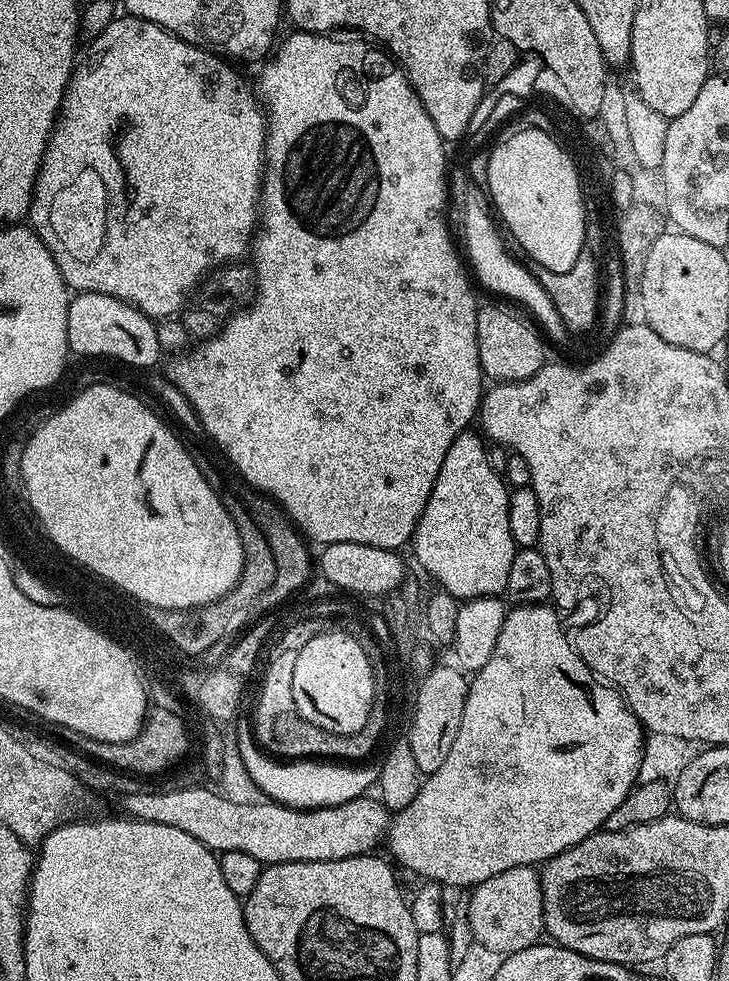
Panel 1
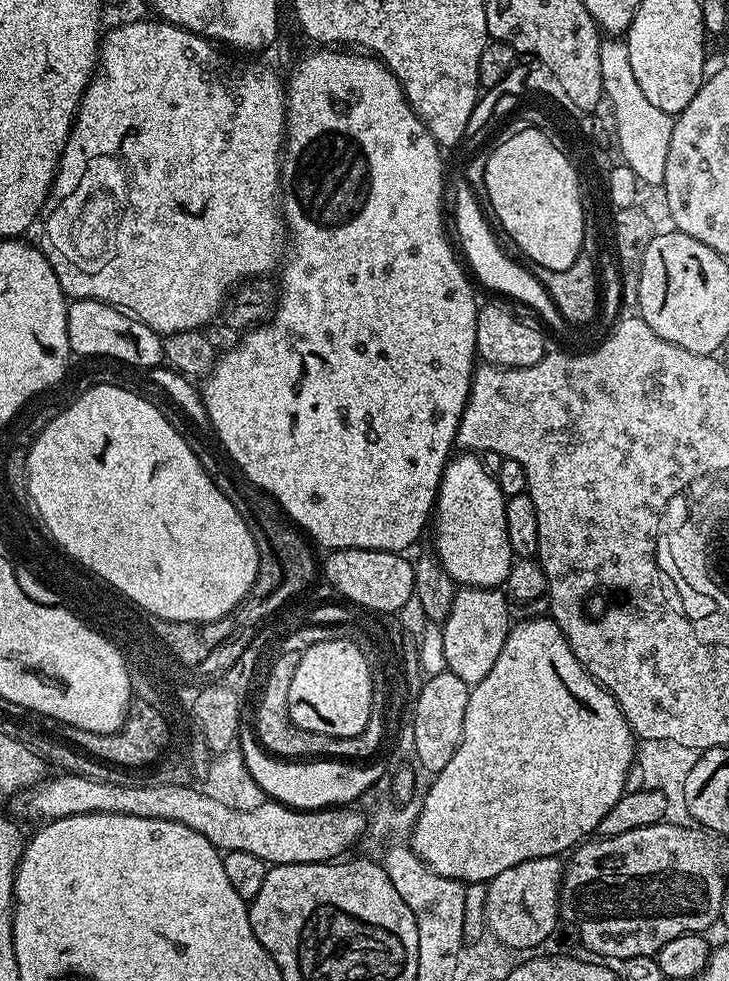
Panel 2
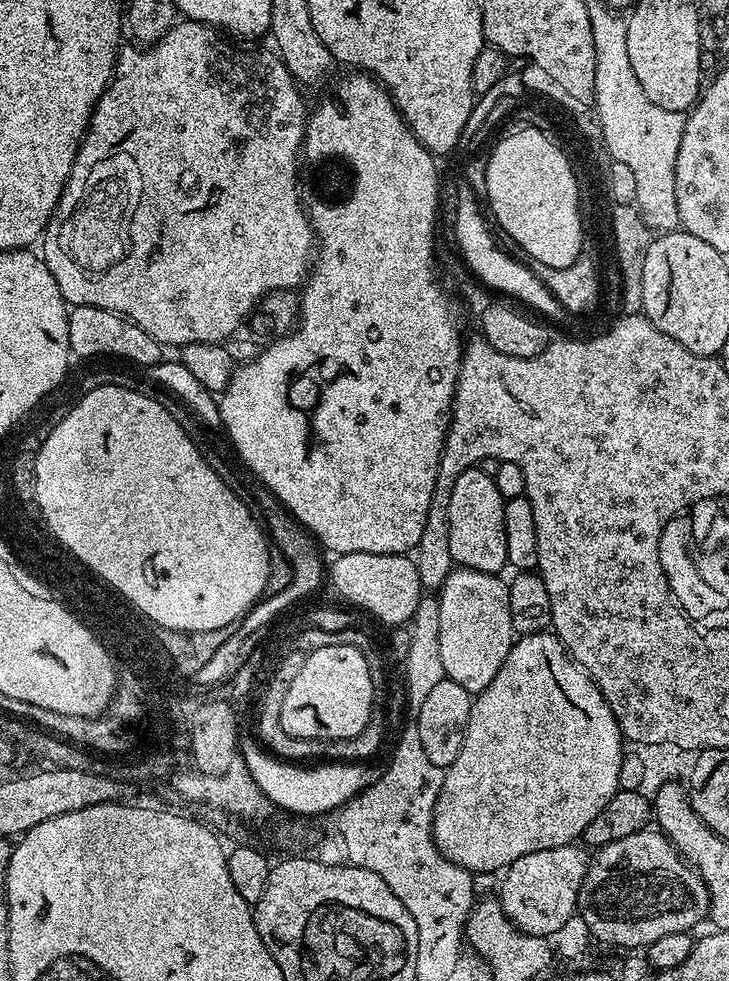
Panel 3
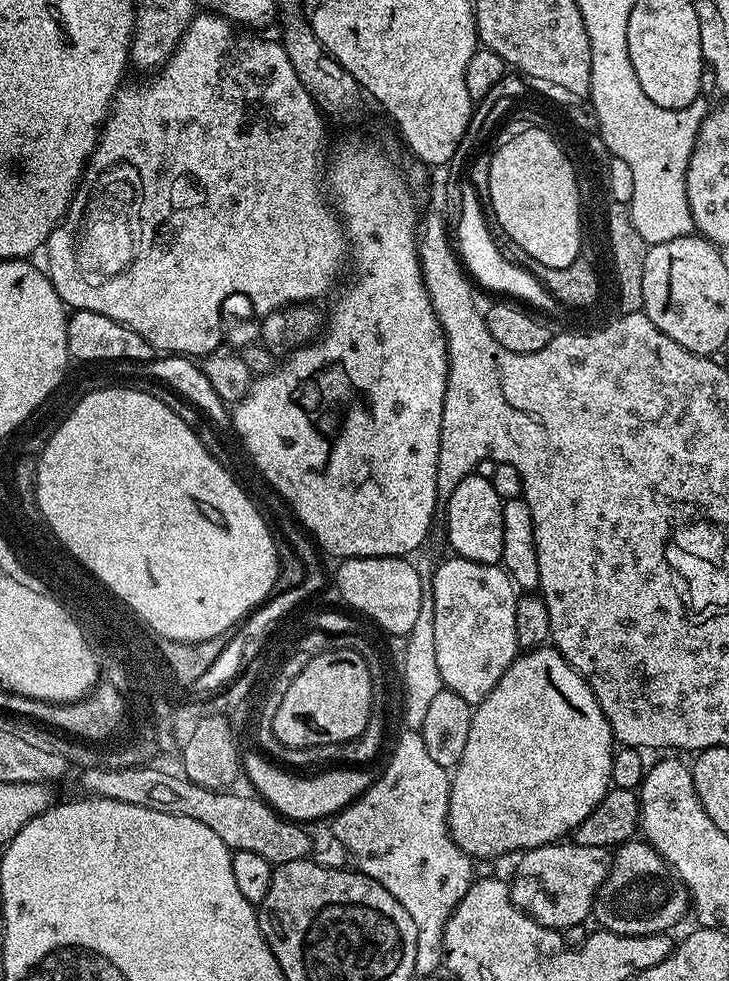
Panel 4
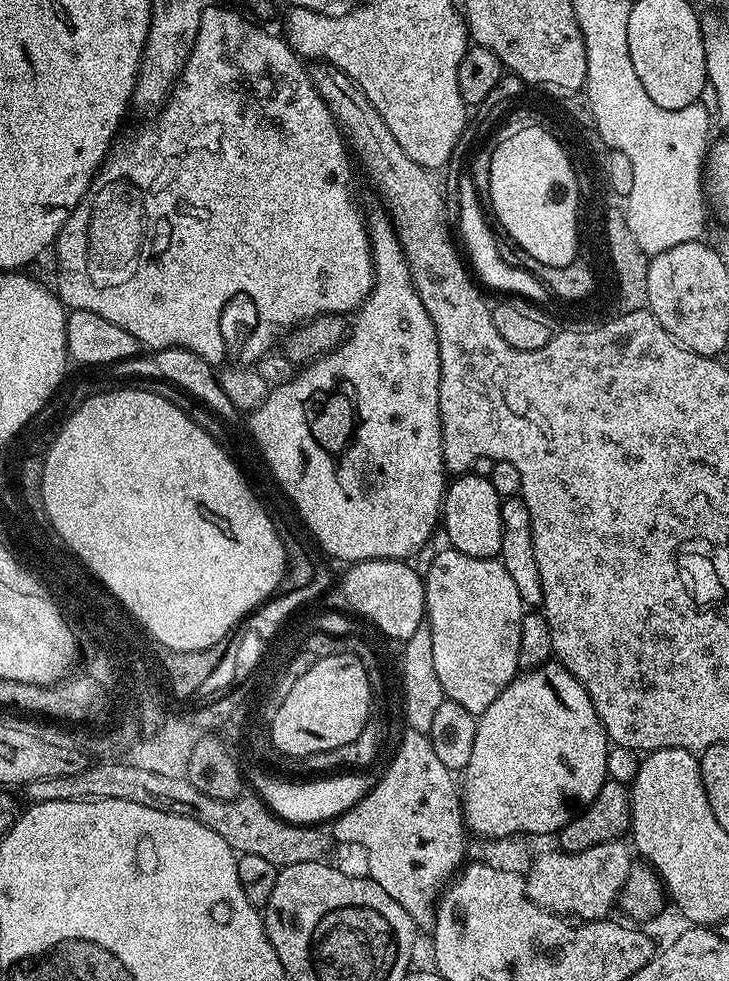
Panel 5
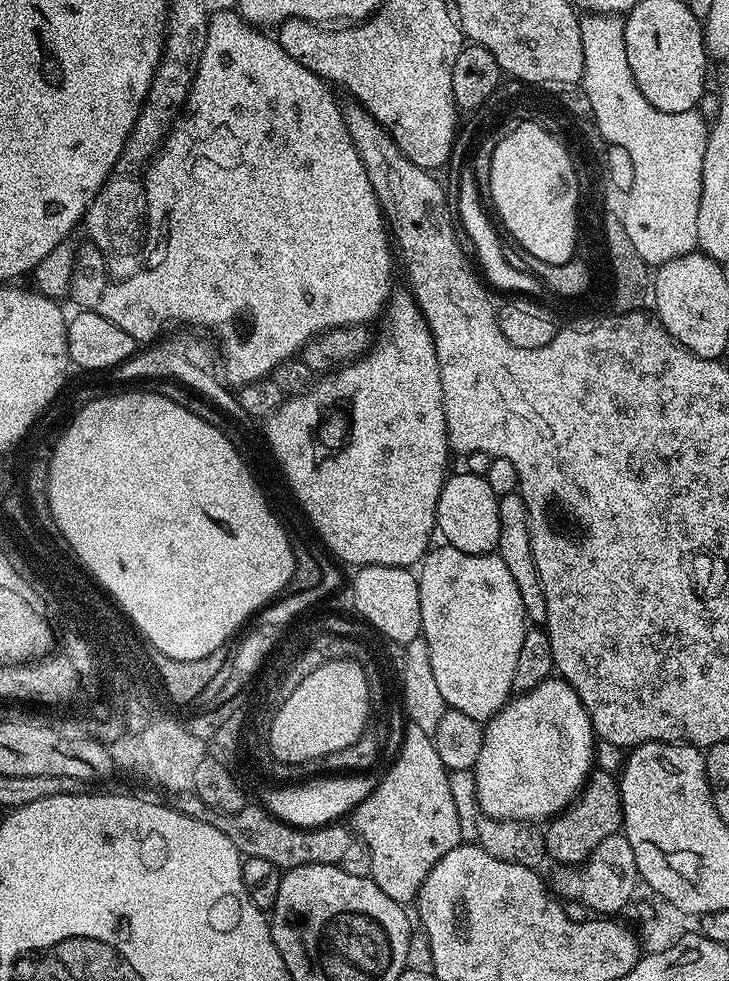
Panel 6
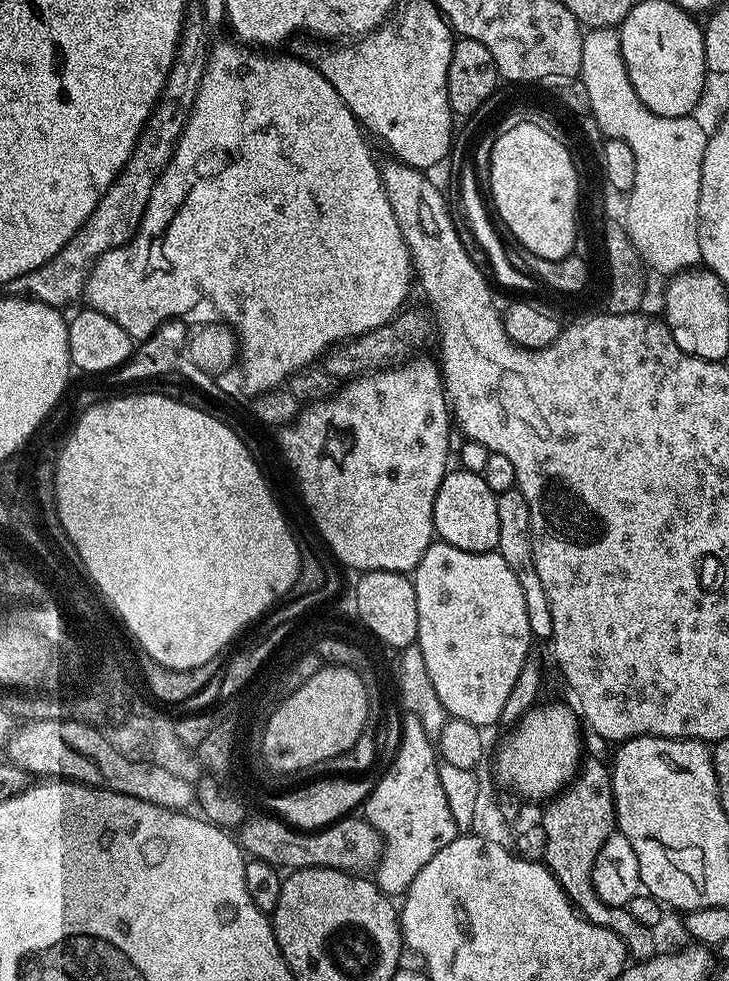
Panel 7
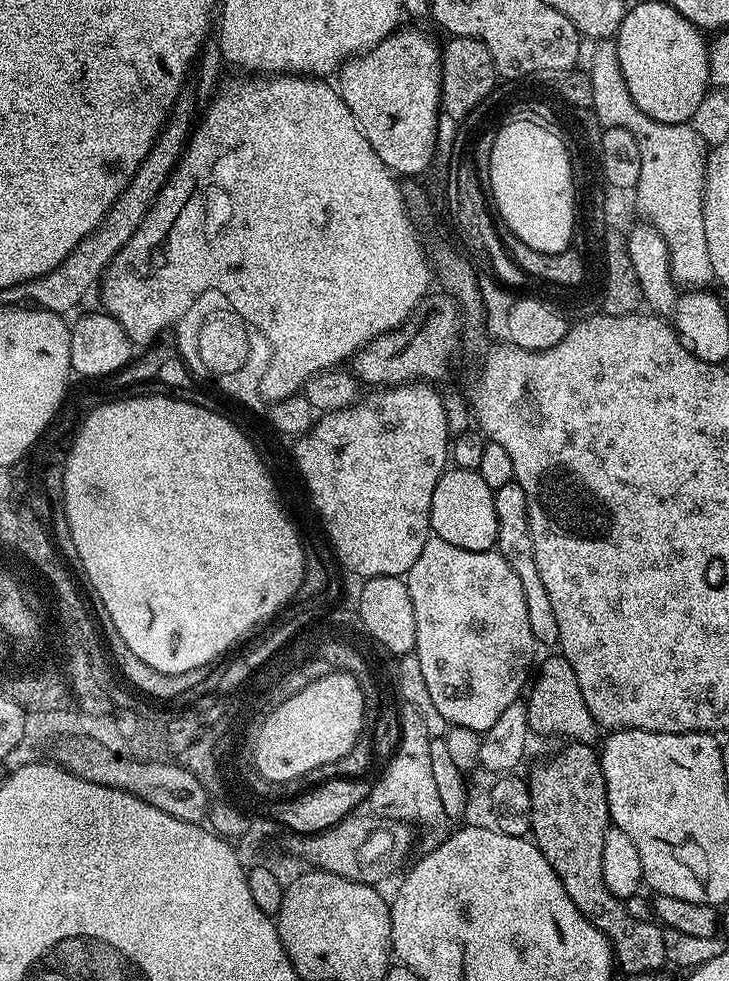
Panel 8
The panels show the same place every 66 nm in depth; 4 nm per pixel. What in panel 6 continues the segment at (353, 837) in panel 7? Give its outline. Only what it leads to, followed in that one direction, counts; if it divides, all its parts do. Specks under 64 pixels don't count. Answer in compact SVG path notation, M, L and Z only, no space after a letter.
M246 806L242 810L231 813L227 817L226 831L230 842L245 857L266 858L266 862L274 862L274 866L281 870L306 866L307 864L343 865L348 851L352 848L354 833L351 827L343 823L333 822L322 828L295 828L294 825L273 816L263 806Z

